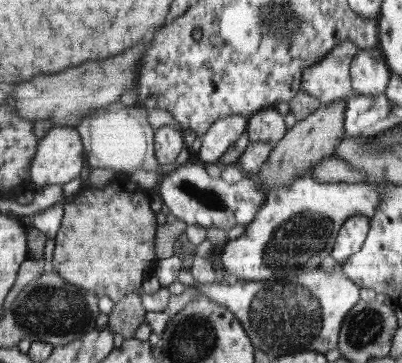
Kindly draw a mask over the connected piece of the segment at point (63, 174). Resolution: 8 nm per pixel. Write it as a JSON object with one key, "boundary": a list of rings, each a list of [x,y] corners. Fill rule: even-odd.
{"boundary":[[[59,125],[39,139],[31,165],[33,187],[63,185],[79,178],[86,161],[83,140],[76,126]]]}

